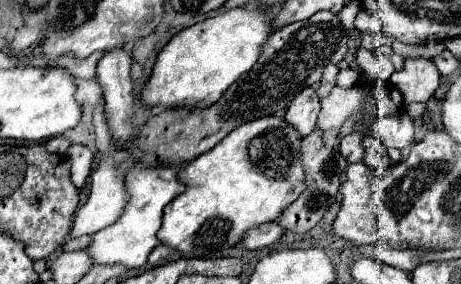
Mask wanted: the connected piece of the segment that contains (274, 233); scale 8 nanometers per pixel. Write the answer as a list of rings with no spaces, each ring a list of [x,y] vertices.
[[[262,223],[244,235],[244,239],[240,241],[240,247],[244,247],[244,249],[270,247],[272,243],[276,243],[282,237],[282,233],[284,233],[284,229],[278,223]]]

